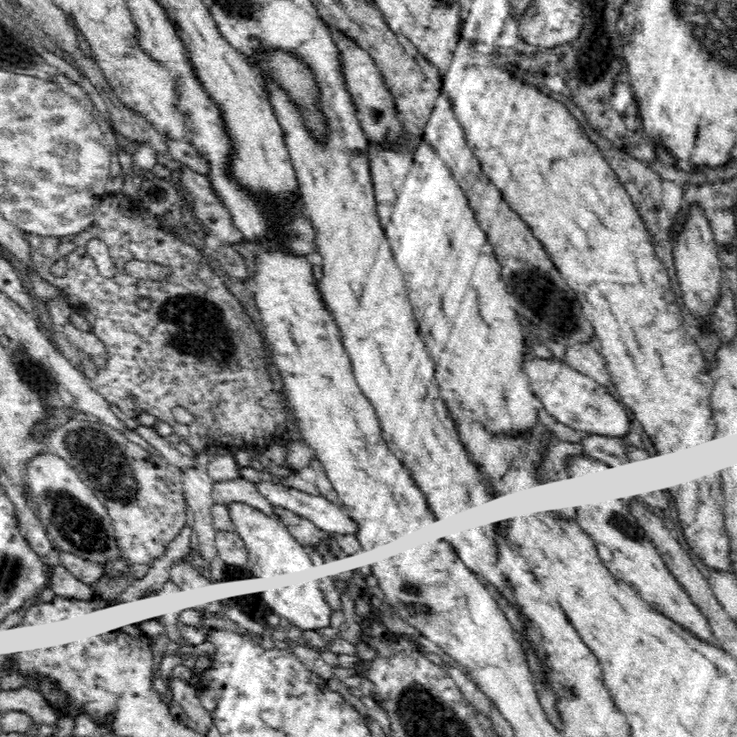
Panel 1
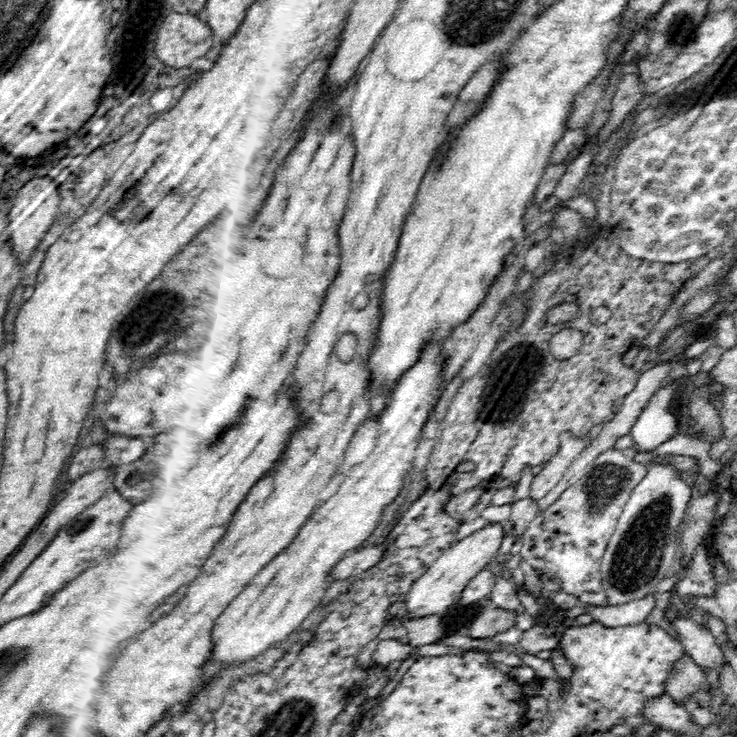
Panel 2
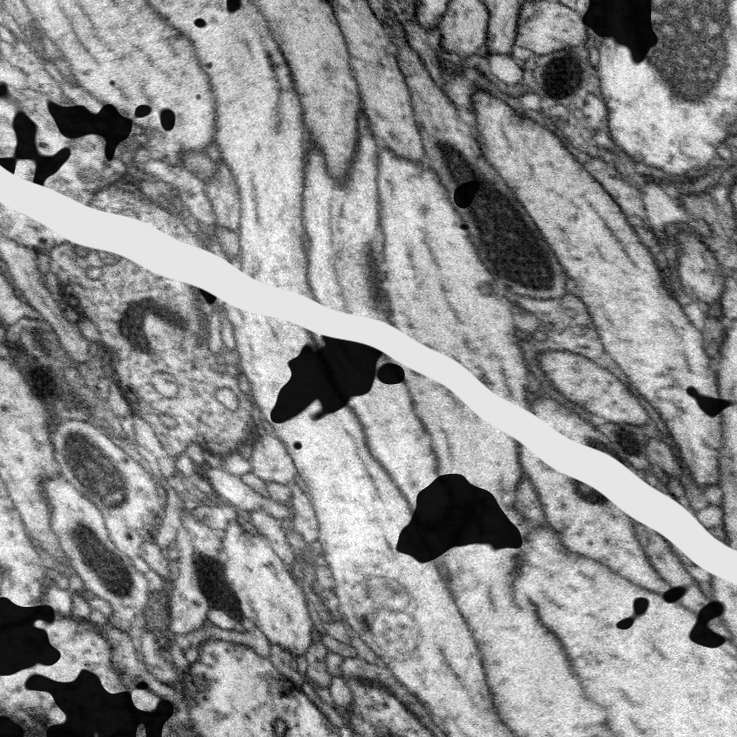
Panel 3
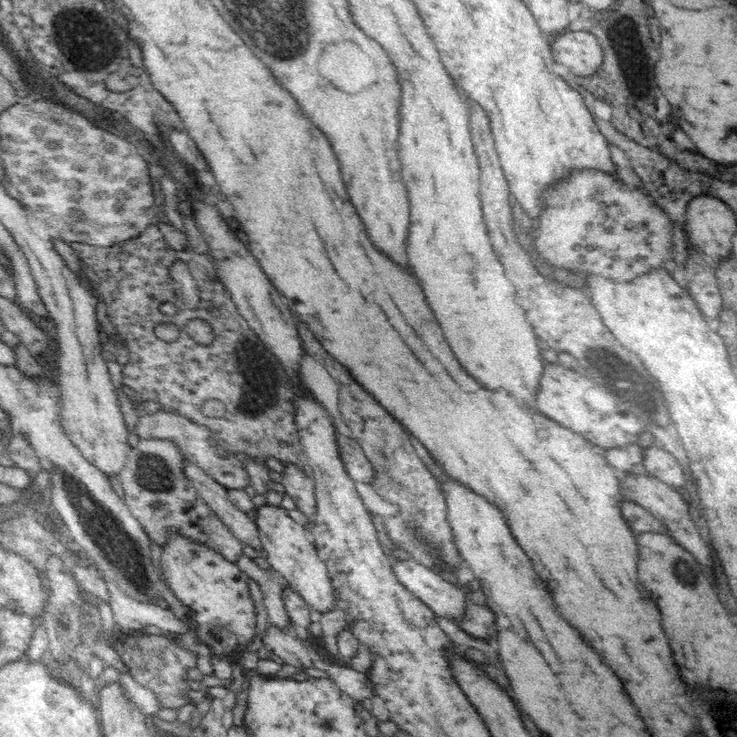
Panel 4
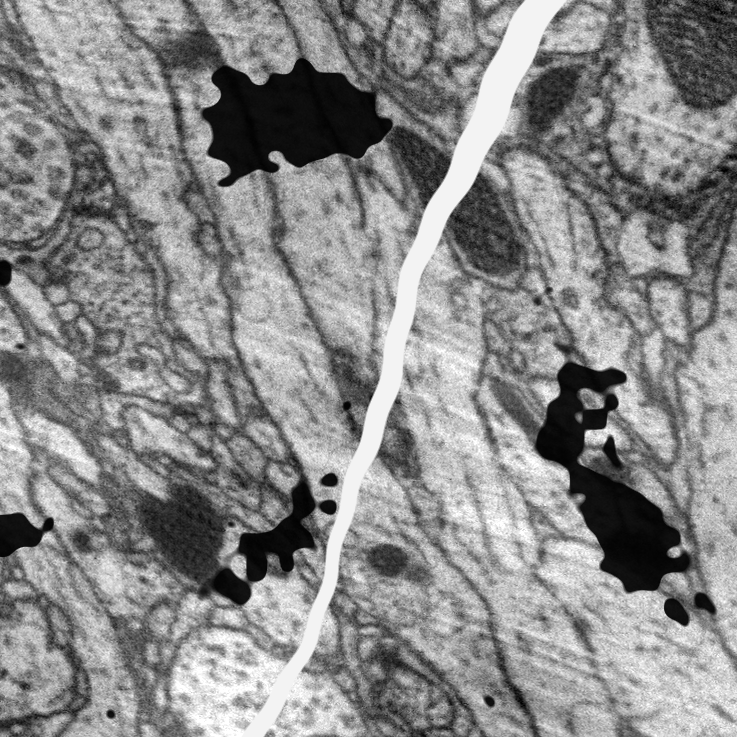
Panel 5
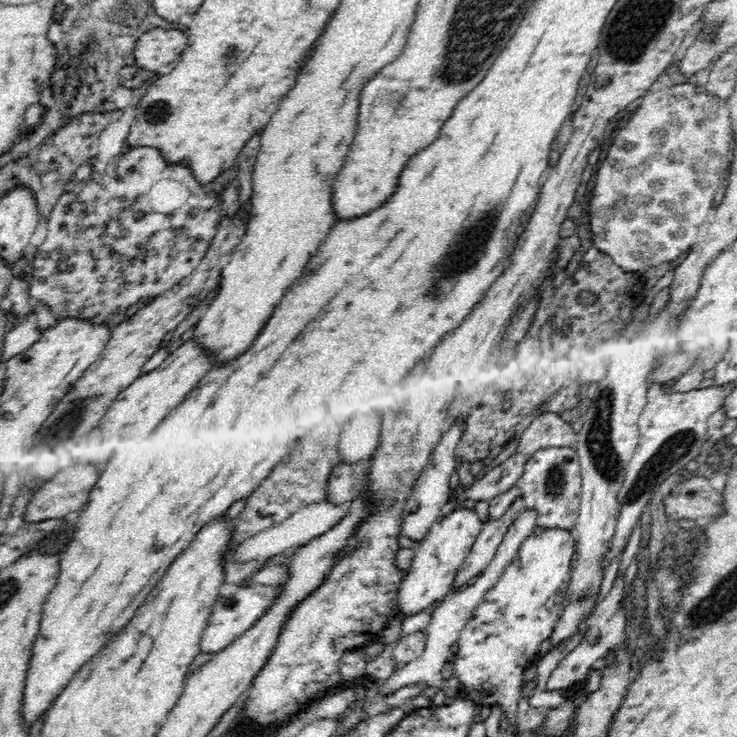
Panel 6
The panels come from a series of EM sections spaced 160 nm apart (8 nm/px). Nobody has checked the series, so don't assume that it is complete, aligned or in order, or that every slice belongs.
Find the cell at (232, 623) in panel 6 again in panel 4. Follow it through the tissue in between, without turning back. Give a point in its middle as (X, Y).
(445, 600)

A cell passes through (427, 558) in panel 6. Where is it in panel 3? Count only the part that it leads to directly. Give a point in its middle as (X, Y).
(255, 580)

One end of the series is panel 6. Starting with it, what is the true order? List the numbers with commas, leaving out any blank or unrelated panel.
6, 4, 2, 1, 3, 5

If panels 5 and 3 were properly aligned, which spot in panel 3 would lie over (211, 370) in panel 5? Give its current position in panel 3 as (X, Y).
(212, 382)

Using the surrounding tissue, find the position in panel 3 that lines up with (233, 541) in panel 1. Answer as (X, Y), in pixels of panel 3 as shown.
(232, 561)

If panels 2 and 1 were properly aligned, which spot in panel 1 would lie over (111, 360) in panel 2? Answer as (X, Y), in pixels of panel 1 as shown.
(623, 377)

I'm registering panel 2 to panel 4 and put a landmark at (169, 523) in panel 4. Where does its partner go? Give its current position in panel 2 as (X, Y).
(574, 536)

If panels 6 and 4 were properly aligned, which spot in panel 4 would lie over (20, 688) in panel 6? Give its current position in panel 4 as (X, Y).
(696, 705)

